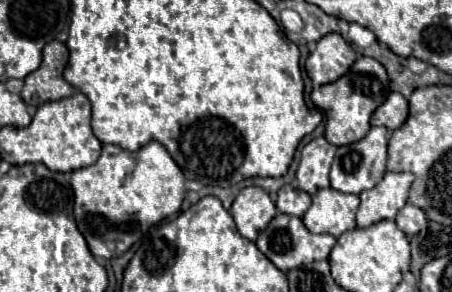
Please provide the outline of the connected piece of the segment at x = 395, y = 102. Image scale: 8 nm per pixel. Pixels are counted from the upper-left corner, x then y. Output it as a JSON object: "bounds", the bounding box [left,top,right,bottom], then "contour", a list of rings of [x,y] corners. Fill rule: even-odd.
{"bounds":[370,92,408,130],"contour":[[[390,92],[388,98],[372,114],[370,124],[396,130],[406,122],[406,118],[408,118],[408,100],[400,92]]]}

